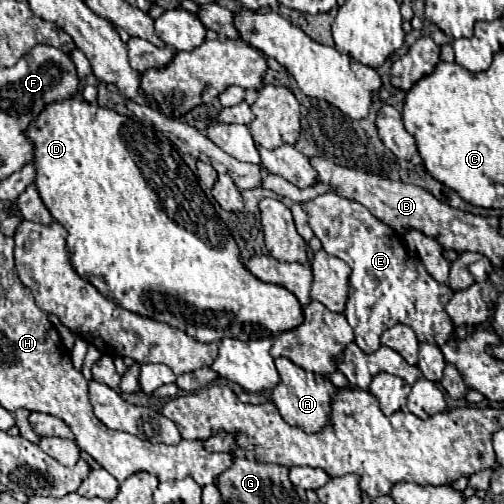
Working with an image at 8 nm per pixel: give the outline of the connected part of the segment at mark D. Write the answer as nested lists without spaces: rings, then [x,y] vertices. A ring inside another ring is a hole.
[[[69,98],[63,102],[49,104],[39,114],[39,118],[31,124],[31,128],[27,130],[27,136],[35,146],[35,152],[33,152],[35,160],[33,162],[37,168],[37,176],[35,176],[37,190],[41,194],[41,200],[49,208],[51,216],[67,230],[65,248],[67,248],[69,260],[71,260],[75,272],[83,280],[93,284],[105,298],[113,300],[115,304],[119,304],[121,308],[125,308],[129,312],[135,312],[139,316],[145,316],[145,318],[169,324],[171,328],[183,330],[185,334],[197,338],[199,342],[217,342],[225,336],[231,336],[237,340],[257,340],[257,338],[267,338],[267,330],[271,334],[279,334],[279,332],[291,330],[303,322],[303,308],[289,290],[285,290],[283,286],[277,286],[277,284],[261,282],[245,268],[245,264],[239,258],[239,246],[233,240],[229,228],[215,212],[211,200],[207,198],[207,194],[199,186],[197,176],[191,172],[191,168],[183,162],[183,158],[177,154],[177,150],[171,146],[171,142],[163,134],[155,132],[153,128],[145,126],[143,122],[135,122],[127,116],[121,116],[115,110],[101,108],[97,104],[89,104],[79,98]]]

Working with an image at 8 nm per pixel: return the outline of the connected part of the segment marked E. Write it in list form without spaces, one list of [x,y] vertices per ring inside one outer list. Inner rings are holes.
[[[333,192],[317,196],[303,206],[309,214],[309,226],[321,240],[323,250],[351,266],[345,318],[355,332],[355,344],[363,352],[375,352],[381,334],[395,324],[411,326],[421,342],[443,346],[449,340],[453,322],[445,314],[445,304],[453,292],[449,286],[435,282],[429,274],[421,274],[415,260],[413,264],[409,262],[407,250],[393,228],[373,218],[359,202],[349,202]]]

